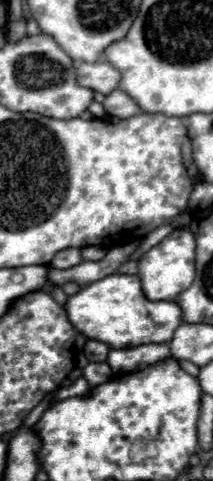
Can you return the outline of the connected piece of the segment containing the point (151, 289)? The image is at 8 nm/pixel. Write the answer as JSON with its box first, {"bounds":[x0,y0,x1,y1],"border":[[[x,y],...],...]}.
{"bounds":[138,229,196,301],"border":[[[174,229],[166,239],[154,245],[138,259],[138,277],[142,281],[142,289],[150,301],[172,301],[176,299],[188,285],[192,285],[196,275],[196,239],[188,229]]]}

